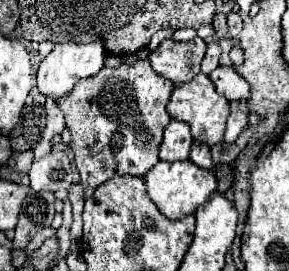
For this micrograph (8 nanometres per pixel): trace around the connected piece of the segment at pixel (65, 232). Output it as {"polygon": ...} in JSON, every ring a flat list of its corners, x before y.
{"polygon":[[67,201,65,203,65,209,63,209,63,225,57,229,57,239,61,243,61,253,69,253,71,249,71,223,73,223,73,217,71,217,71,203]]}

